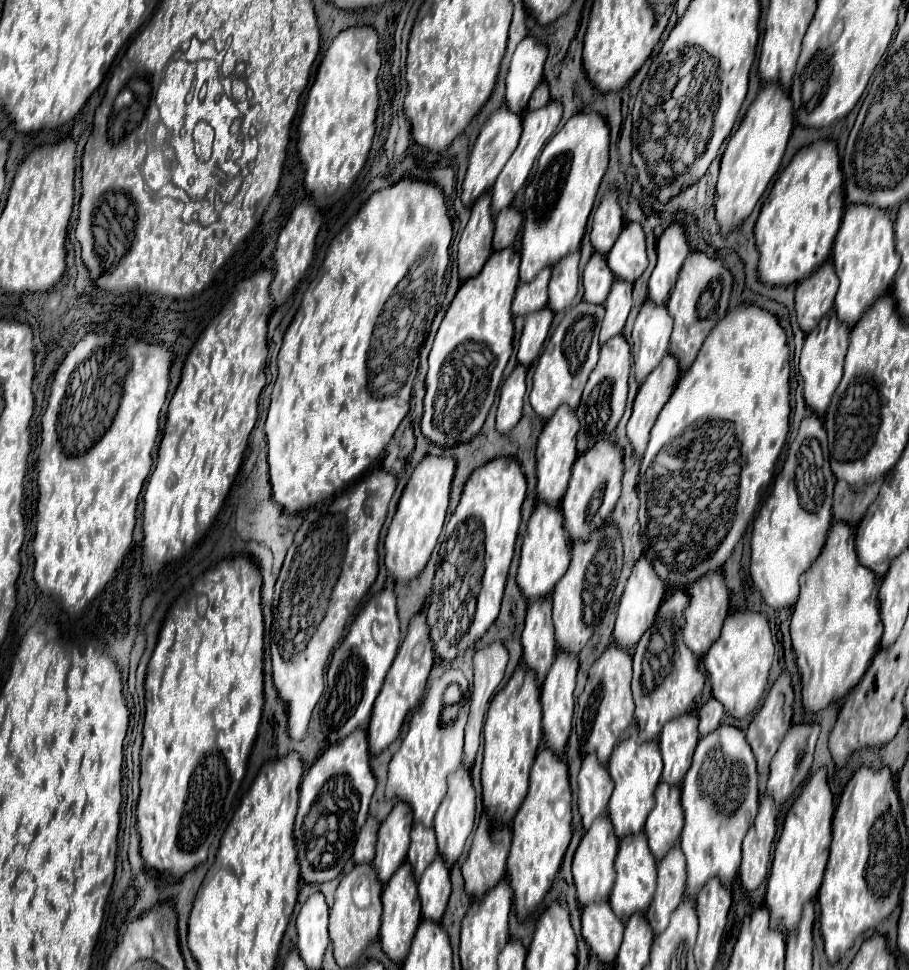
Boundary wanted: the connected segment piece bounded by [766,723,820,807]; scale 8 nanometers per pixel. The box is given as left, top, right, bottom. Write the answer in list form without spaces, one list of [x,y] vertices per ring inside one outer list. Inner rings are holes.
[[[792,725],[786,733],[774,761],[770,765],[770,779],[766,795],[770,795],[776,807],[782,807],[796,791],[800,781],[810,771],[810,759],[816,747],[820,727],[818,725]]]

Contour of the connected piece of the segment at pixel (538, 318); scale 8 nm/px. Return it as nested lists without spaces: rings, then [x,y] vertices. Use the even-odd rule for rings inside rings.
[[[548,307],[538,311],[538,313],[532,313],[530,317],[526,317],[524,331],[522,331],[522,337],[520,337],[520,349],[518,349],[520,365],[530,367],[538,359],[538,355],[542,351],[542,345],[548,337],[552,319],[554,319],[554,313]]]

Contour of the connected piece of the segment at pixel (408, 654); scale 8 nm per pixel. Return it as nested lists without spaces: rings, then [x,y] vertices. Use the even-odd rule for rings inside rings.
[[[418,613],[408,627],[408,635],[388,671],[388,677],[384,681],[384,687],[374,703],[374,711],[372,711],[372,719],[370,719],[370,731],[368,731],[368,745],[370,745],[370,753],[378,755],[382,753],[392,741],[396,741],[402,723],[406,719],[406,715],[420,703],[424,687],[426,687],[426,679],[430,675],[434,663],[434,647],[430,641],[430,629],[426,623],[426,613]]]

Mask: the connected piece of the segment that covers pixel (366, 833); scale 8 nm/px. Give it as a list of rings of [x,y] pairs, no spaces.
[[[368,817],[366,825],[362,827],[356,847],[354,847],[354,863],[362,865],[362,863],[372,863],[374,855],[376,855],[376,837],[378,837],[378,829],[380,823],[374,817]]]

